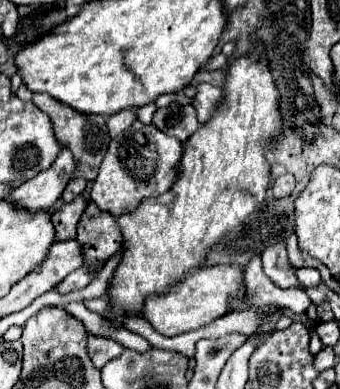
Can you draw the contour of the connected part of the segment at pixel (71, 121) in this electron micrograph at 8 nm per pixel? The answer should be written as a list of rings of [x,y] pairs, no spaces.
[[[33,93],[33,99],[31,99],[41,111],[45,111],[49,117],[51,117],[51,123],[53,123],[53,131],[55,131],[55,137],[61,145],[69,147],[73,157],[75,157],[75,175],[73,177],[85,177],[87,181],[93,181],[97,177],[97,169],[101,165],[101,159],[107,151],[107,145],[111,141],[109,133],[107,133],[107,127],[105,127],[105,117],[101,115],[85,115],[85,113],[79,113],[75,109],[71,109],[69,105],[53,99],[51,95],[45,95],[45,93]]]

